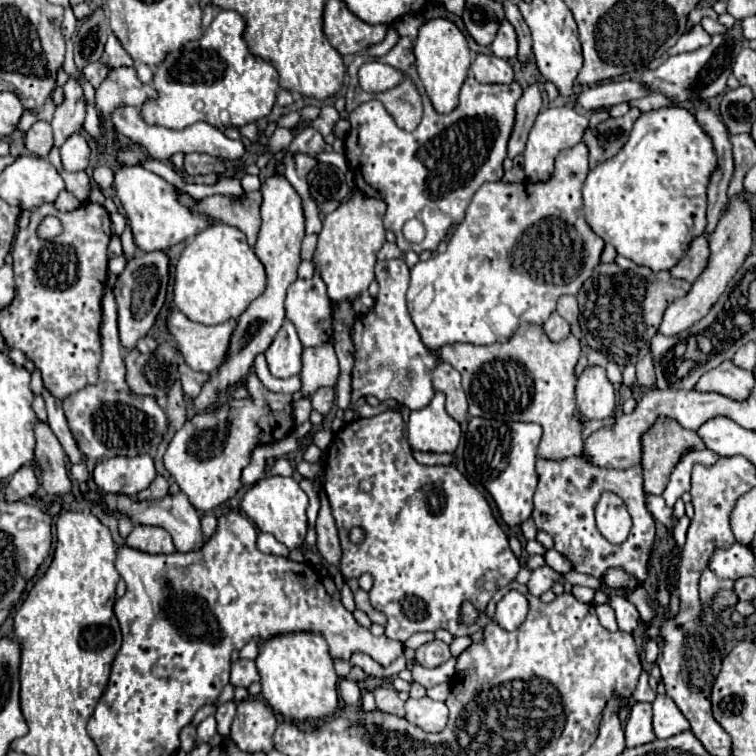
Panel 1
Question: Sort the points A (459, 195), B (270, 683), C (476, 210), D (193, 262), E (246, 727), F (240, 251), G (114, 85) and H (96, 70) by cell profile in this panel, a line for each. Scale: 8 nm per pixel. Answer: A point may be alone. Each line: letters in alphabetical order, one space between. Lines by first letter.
A
B
C
D F
E
G
H

